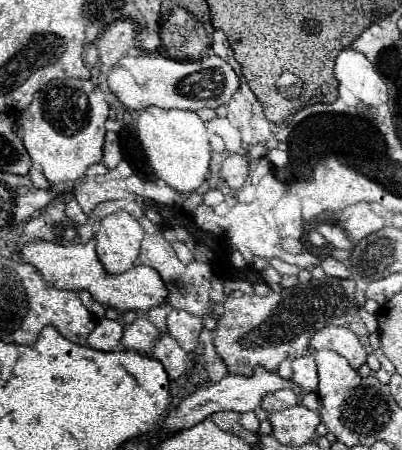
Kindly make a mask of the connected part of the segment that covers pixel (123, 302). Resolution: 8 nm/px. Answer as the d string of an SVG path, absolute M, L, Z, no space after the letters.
M90 240L88 244L76 244L76 246L62 246L62 244L54 244L54 242L32 242L20 248L20 258L26 260L28 264L34 264L34 268L38 268L42 272L42 278L46 280L46 284L50 284L52 288L60 288L60 290L86 290L92 294L94 300L102 302L104 306L116 308L116 310L150 310L154 306L164 304L166 298L166 284L162 282L162 278L158 276L158 272L150 266L132 266L130 270L122 272L122 274L110 274L104 270L104 266L100 264L100 260L96 258L96 250L94 250L94 240Z

